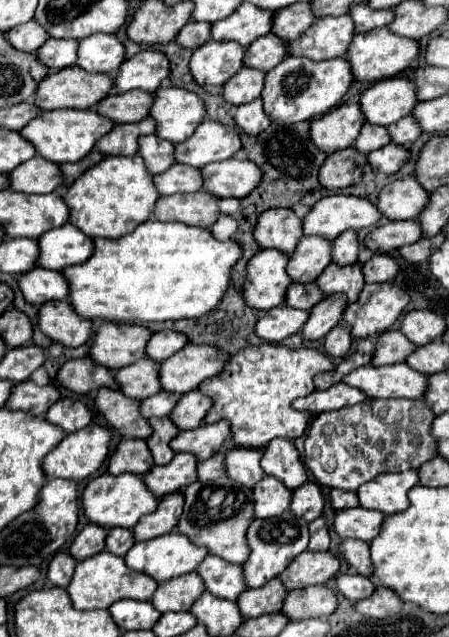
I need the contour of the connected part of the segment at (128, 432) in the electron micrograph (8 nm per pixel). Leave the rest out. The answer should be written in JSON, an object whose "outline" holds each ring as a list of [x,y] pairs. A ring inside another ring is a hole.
{"outline":[[[103,387],[95,397],[95,407],[105,417],[105,421],[123,437],[147,439],[151,435],[149,421],[139,415],[141,401],[129,399],[121,391]]]}

